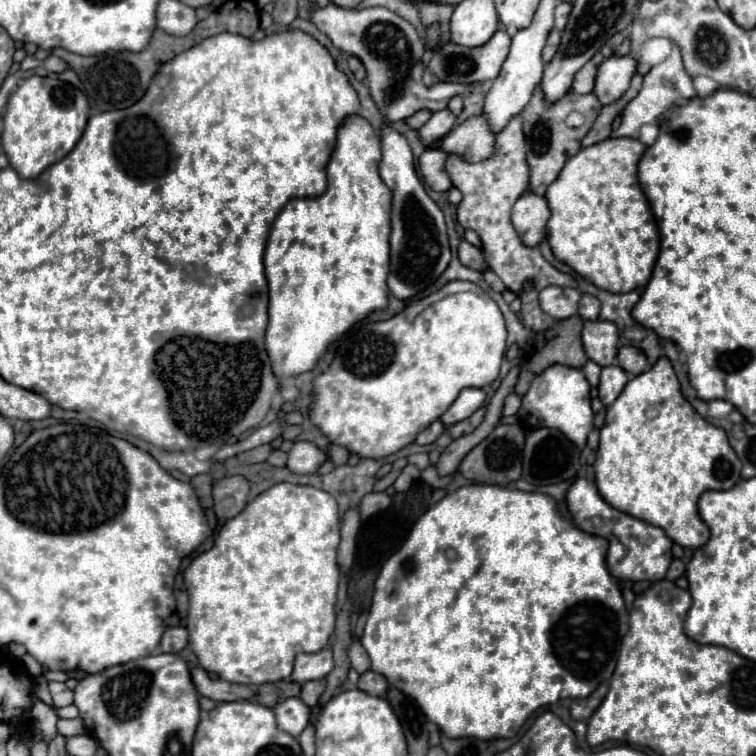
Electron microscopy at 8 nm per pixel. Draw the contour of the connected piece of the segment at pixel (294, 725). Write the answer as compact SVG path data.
M299 697L285 699L275 707L279 729L287 731L293 737L299 737L303 729L309 725L309 715L311 715L311 709Z

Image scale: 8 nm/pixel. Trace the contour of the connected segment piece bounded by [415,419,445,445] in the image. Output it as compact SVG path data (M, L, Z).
M437 419L437 421L433 421L431 425L427 425L427 427L425 427L425 429L423 429L423 431L417 435L417 439L415 439L415 441L417 441L419 445L433 443L433 441L435 441L435 439L437 439L437 437L443 433L443 431L445 431L445 425L443 425L443 423Z

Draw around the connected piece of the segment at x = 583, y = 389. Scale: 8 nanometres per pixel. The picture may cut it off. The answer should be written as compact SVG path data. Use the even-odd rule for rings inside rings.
M551 365L541 375L535 377L529 391L523 395L523 405L519 409L519 419L533 429L549 427L561 431L569 441L579 447L585 447L587 435L593 429L593 411L589 397L589 383L581 369L567 365Z

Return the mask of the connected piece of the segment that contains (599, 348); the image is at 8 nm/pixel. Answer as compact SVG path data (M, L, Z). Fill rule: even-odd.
M587 321L583 327L583 347L597 365L613 365L619 351L619 331L611 321Z

